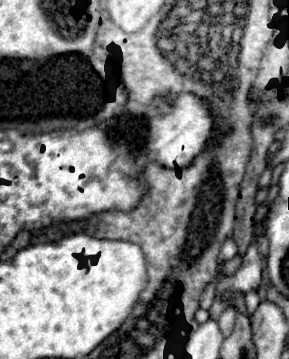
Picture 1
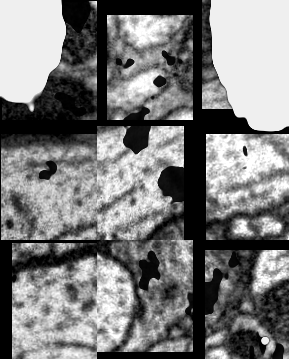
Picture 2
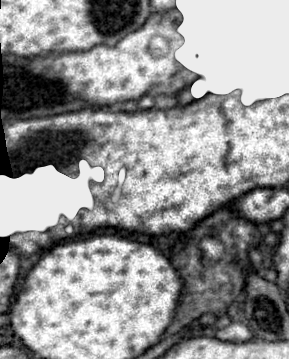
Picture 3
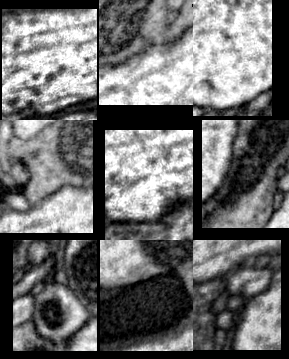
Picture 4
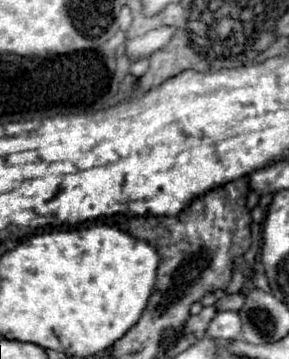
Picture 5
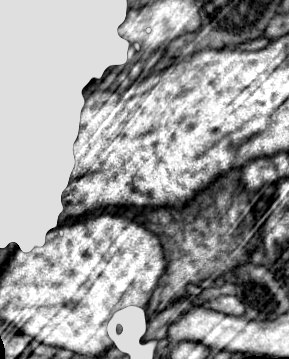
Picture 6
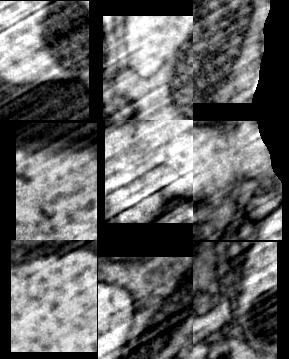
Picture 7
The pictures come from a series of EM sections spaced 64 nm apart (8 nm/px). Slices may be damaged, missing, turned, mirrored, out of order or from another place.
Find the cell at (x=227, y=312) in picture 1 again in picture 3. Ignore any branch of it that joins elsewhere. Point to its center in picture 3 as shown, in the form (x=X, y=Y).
(x=233, y=333)

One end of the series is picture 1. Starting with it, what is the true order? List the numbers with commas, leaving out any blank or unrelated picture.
1, 7, 4, 5, 2, 6, 3

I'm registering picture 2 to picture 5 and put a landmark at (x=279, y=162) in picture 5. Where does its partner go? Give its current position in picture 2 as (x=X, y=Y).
(x=269, y=207)

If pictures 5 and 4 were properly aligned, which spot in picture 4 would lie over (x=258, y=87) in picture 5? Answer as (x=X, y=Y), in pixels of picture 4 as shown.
(x=138, y=70)

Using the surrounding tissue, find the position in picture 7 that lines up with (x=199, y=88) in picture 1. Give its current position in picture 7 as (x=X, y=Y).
(x=194, y=127)

